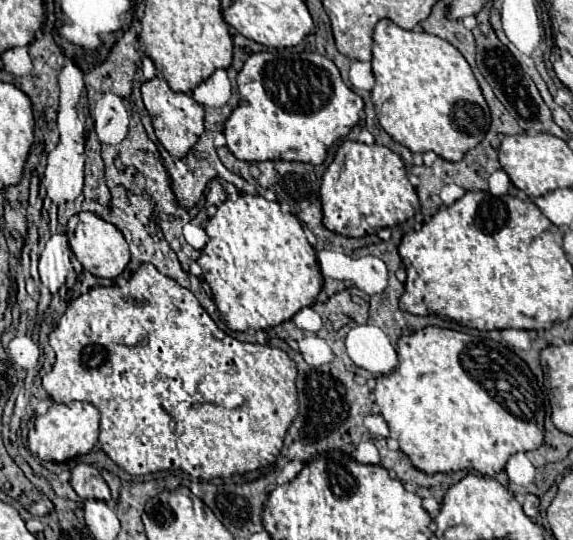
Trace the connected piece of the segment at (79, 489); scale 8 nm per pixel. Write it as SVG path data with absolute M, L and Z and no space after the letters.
M78 462L78 464L72 468L70 484L72 484L74 492L76 492L80 498L84 498L84 500L88 500L88 498L104 500L104 502L110 500L108 484L104 482L102 474L100 474L92 464Z

